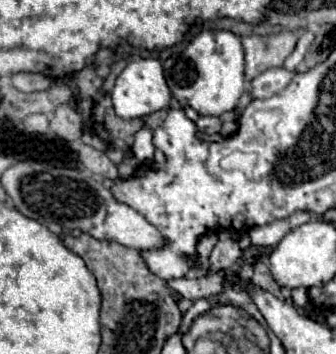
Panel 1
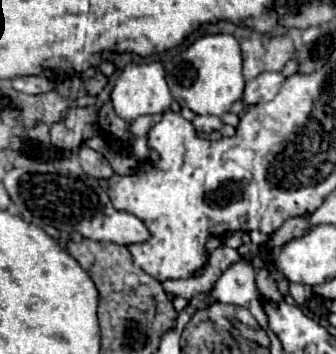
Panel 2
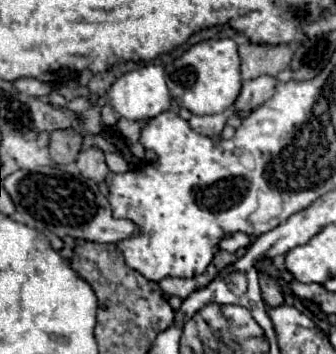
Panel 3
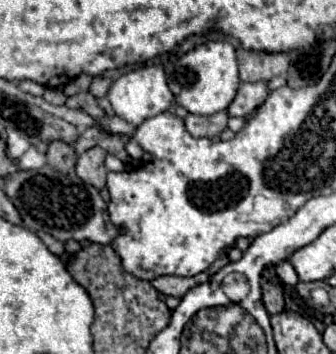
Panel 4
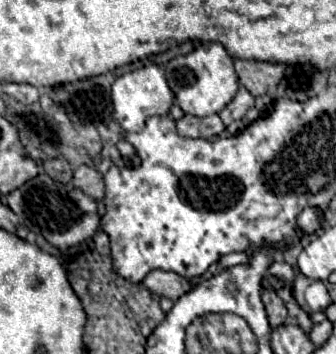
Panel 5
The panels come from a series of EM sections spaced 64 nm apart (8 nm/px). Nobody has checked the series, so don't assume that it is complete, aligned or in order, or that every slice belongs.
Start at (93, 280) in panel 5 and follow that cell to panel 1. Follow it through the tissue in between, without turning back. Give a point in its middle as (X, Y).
(130, 343)

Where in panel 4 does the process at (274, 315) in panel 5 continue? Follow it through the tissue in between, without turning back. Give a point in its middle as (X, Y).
(273, 298)

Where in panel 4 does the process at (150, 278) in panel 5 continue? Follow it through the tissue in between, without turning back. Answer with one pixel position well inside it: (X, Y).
(171, 285)

